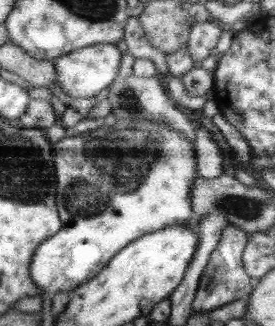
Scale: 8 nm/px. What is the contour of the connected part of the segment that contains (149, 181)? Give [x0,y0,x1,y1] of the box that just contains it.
[29,119,196,304]

